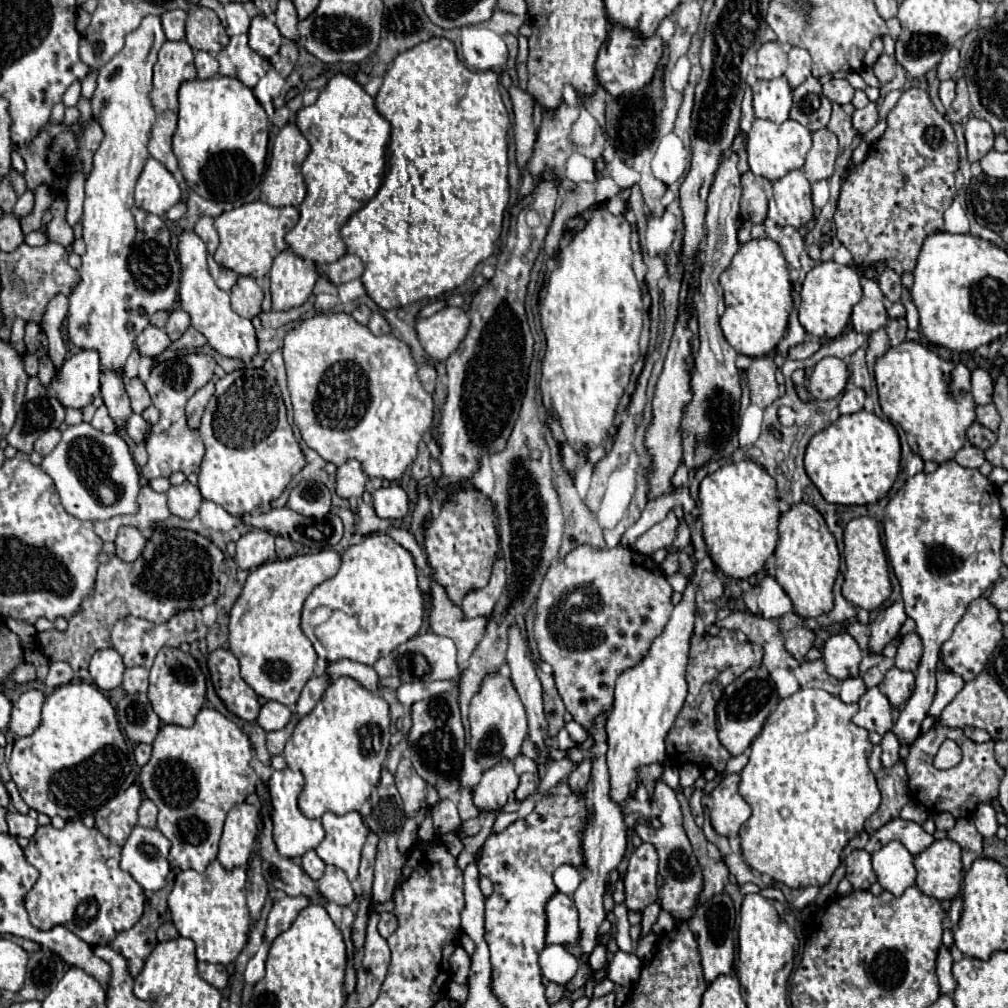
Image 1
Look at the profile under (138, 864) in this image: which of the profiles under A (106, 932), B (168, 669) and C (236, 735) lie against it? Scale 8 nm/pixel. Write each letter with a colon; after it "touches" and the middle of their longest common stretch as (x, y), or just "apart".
A: touches (128, 873)
B: apart
C: touches (170, 845)

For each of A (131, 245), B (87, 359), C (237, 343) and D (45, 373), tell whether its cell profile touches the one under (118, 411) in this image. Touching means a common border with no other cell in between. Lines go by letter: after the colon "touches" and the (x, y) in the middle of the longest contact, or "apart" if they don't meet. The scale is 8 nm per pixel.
A: touches (112, 369)
B: touches (99, 381)
C: apart
D: apart

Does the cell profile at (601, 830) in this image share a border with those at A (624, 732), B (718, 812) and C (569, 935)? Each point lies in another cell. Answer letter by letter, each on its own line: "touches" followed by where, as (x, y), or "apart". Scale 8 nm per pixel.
A: touches (607, 766)
B: apart
C: touches (578, 921)

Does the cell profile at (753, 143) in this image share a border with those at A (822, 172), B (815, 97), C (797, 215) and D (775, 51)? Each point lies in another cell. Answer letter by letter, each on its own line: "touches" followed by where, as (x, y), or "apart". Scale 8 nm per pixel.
A: touches (808, 151)
B: touches (801, 124)
C: touches (786, 173)
D: apart

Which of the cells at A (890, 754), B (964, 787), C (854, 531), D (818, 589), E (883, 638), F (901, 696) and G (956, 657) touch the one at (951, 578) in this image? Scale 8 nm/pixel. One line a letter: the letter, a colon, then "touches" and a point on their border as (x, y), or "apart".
A: touches (896, 736)
B: touches (914, 739)
C: touches (886, 553)
D: apart
E: touches (904, 608)
F: touches (912, 691)
G: touches (954, 629)

